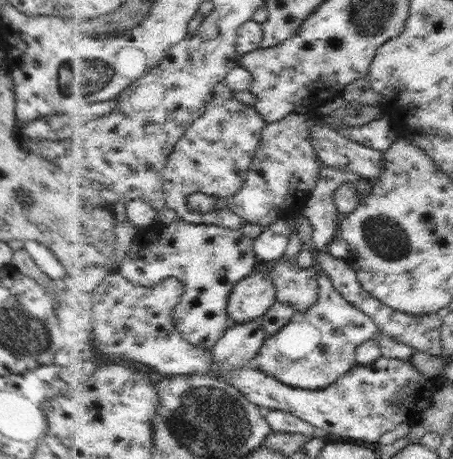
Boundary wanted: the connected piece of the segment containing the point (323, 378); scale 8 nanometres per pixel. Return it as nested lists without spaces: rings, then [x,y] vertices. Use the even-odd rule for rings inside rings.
[[[323,272],[320,275],[321,294],[315,306],[306,311],[298,311],[294,319],[279,334],[266,340],[255,364],[267,374],[279,380],[309,390],[319,390],[339,382],[358,364],[358,350],[369,340],[379,339],[383,355],[410,360],[419,352],[401,340],[387,336],[374,317],[362,308],[357,308],[336,287],[331,276]]]

